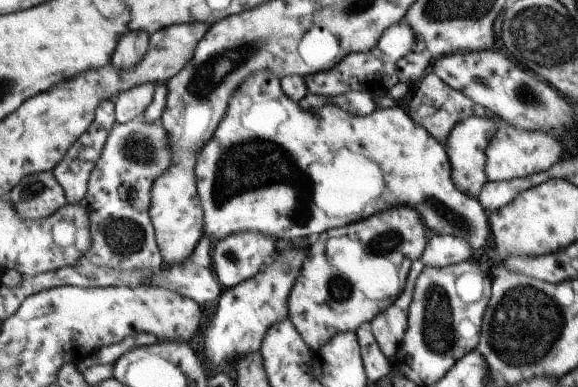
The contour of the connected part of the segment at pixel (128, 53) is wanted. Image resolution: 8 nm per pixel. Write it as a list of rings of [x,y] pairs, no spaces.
[[[129,32],[119,40],[111,65],[119,70],[136,68],[150,48],[149,33]]]

